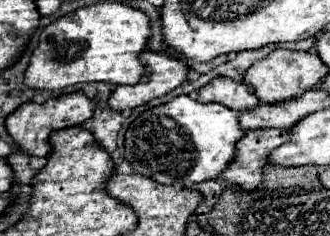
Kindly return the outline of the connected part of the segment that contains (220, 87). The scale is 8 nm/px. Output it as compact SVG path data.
M218 76L198 90L198 102L218 102L230 110L246 110L254 108L258 104L258 98L250 86Z

